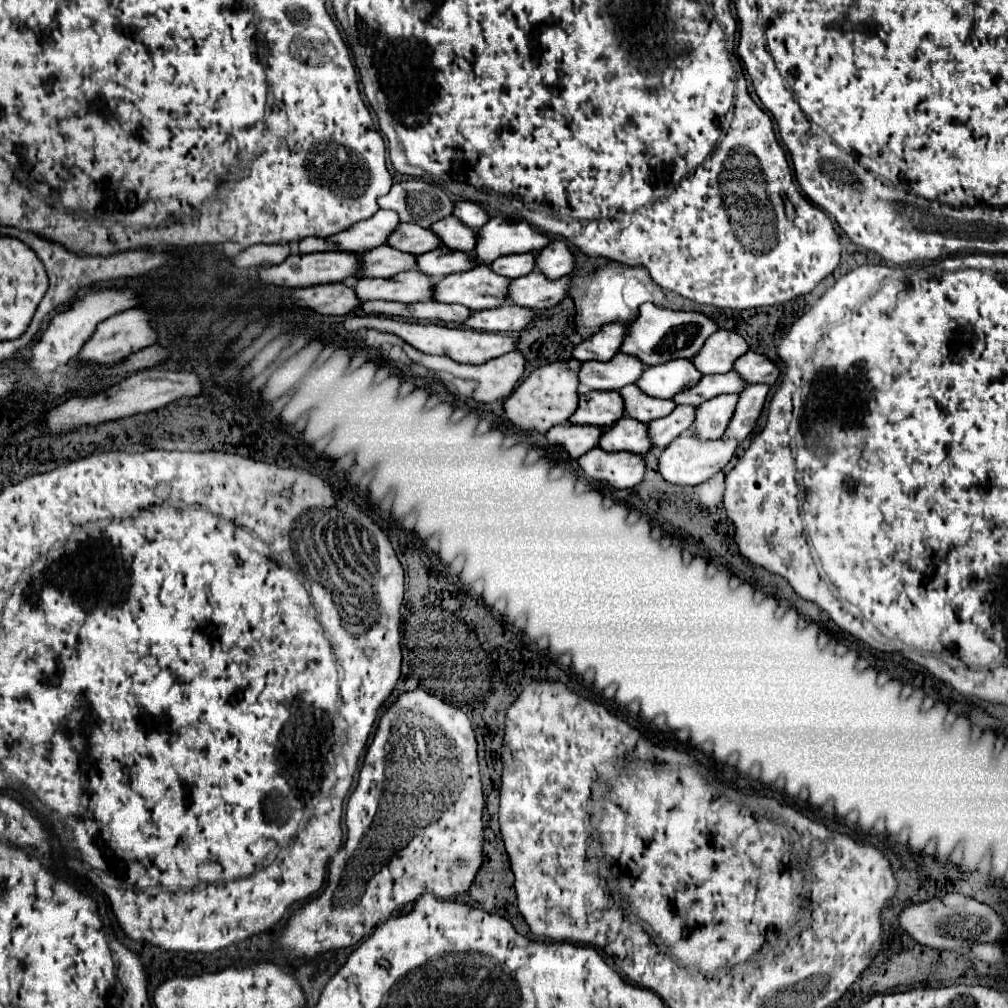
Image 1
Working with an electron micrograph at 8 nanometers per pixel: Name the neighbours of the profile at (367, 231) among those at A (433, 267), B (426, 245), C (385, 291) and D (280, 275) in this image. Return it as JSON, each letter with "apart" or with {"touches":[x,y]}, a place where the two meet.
{"A":"apart","B":{"touches":[391,232]},"C":"apart","D":{"touches":[326,251]}}

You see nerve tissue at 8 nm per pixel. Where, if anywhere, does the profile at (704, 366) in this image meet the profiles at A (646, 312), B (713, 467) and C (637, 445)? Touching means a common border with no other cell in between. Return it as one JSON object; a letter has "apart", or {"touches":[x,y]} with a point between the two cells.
{"A":{"touches":[704,343]},"B":"apart","C":"apart"}

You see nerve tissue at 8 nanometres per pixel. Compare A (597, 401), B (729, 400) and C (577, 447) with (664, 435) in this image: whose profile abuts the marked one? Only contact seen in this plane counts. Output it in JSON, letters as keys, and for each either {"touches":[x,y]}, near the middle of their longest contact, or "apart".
{"A":"apart","B":{"touches":[693,419]},"C":"apart"}

